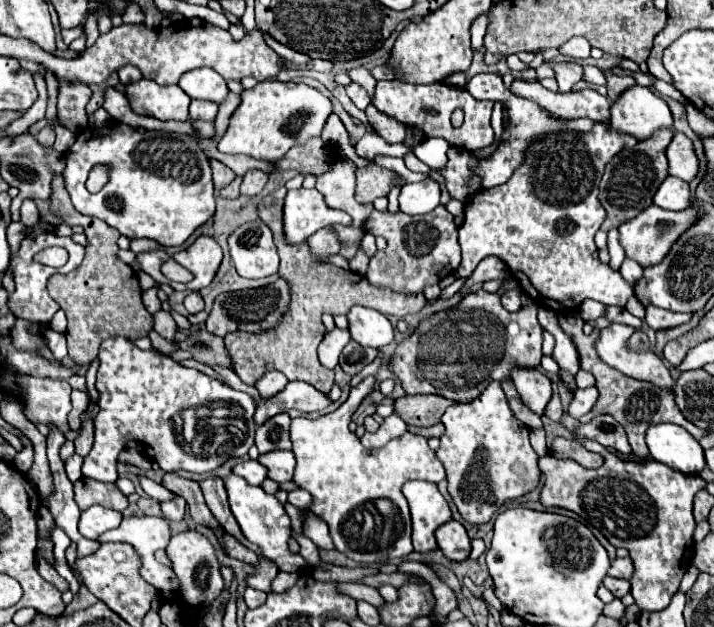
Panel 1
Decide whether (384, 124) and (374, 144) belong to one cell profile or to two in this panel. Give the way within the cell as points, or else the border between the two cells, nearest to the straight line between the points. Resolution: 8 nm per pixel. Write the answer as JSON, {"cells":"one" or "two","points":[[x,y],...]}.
{"cells":"two","points":[[374,129],[387,142],[390,142],[394,145],[402,144]]}

